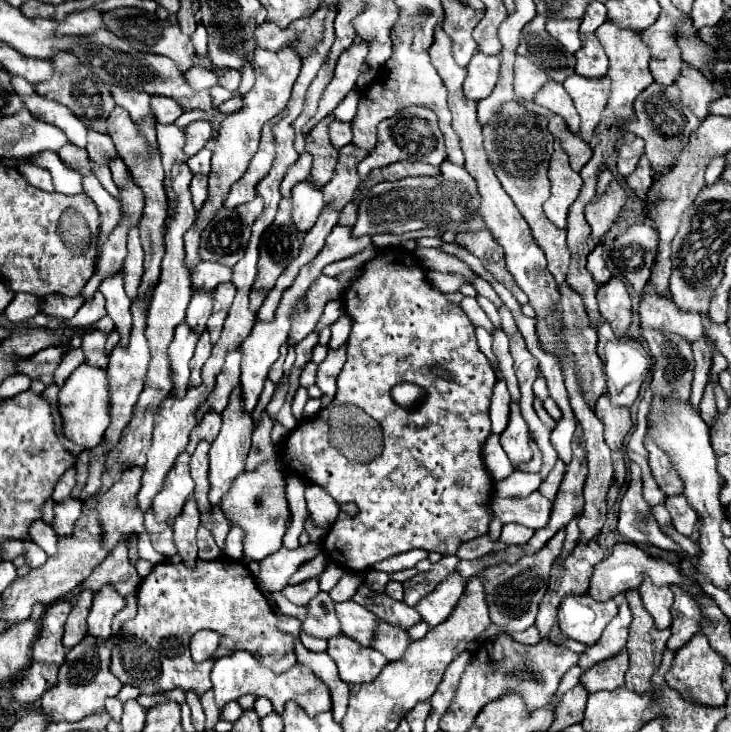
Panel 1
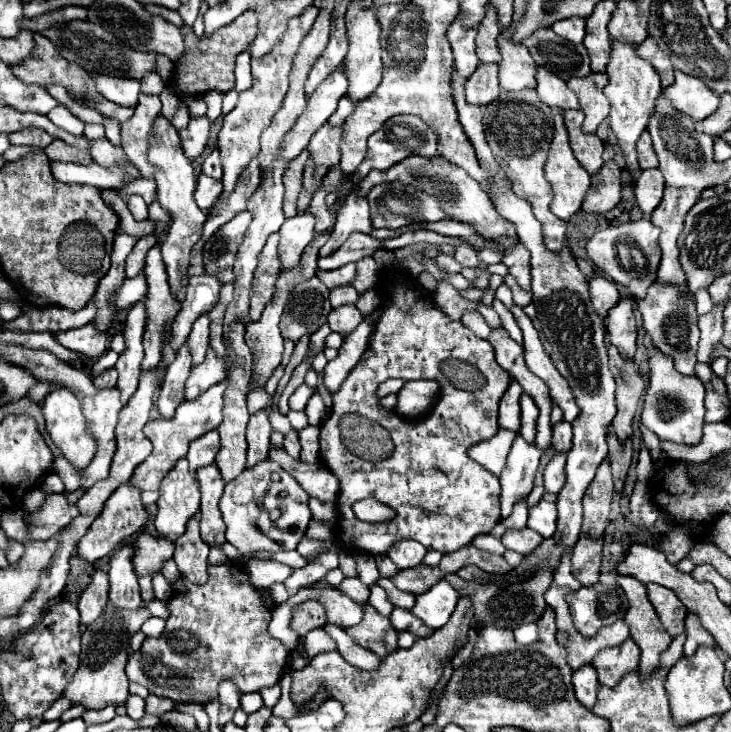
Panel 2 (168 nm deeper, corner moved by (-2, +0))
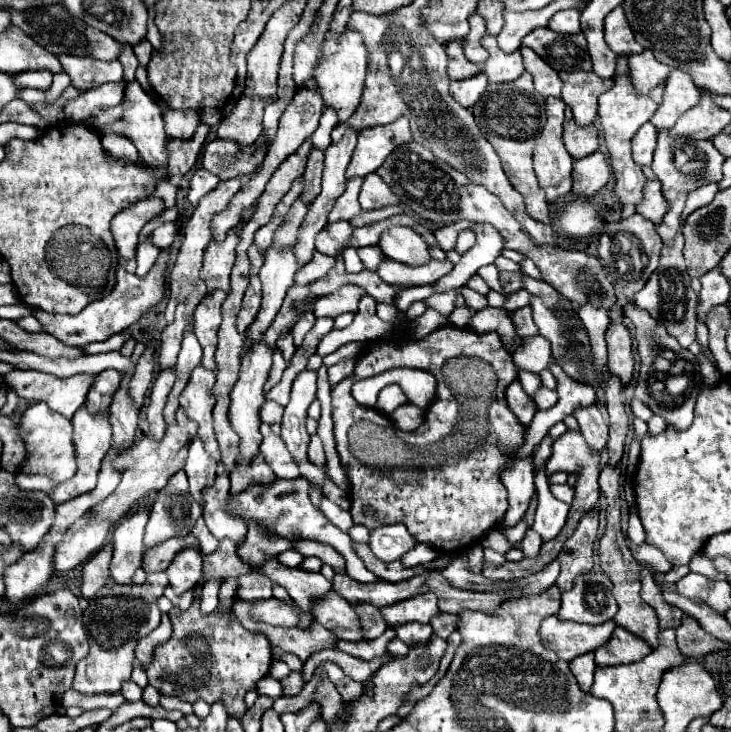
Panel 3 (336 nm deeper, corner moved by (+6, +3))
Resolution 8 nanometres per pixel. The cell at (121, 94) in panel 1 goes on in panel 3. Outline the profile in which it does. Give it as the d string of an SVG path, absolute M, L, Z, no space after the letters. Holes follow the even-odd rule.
M60 55L58 59L64 71L70 75L72 85L76 89L88 91L104 83L122 81L122 63L118 59L98 61L92 57L74 57L74 55Z

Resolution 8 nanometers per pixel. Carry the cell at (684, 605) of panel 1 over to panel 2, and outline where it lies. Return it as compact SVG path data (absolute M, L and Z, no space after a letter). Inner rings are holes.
M694 612L686 614L686 642L684 642L684 656L692 656L698 646L714 646L712 636L702 628L698 616Z

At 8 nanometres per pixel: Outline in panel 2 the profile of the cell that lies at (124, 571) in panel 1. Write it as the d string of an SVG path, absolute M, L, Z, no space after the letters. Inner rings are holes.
M146 532L132 538L132 548L134 548L132 564L136 576L146 576L152 574L154 570L160 570L162 564L174 554L174 546L170 540L152 538Z

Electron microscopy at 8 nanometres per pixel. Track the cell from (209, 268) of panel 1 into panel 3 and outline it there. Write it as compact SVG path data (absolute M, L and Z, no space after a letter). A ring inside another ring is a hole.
M178 307L174 323L162 331L162 345L160 345L160 355L158 355L162 371L172 369L176 365L176 357L178 357L186 327L188 327L188 321L184 317L184 309Z

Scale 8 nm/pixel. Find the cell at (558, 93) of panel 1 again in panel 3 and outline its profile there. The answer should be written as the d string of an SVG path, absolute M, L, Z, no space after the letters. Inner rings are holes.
M522 45L520 53L524 59L526 71L534 77L534 87L538 89L538 93L542 93L544 97L560 97L562 81L558 73L548 63L544 63L544 59L538 57L530 47Z

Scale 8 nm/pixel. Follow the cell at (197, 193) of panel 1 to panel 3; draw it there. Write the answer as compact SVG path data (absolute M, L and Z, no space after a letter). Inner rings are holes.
M196 169L196 173L190 179L190 191L188 191L188 201L196 207L200 197L204 197L208 191L216 189L216 185L220 183L220 179L216 175L212 175L206 169Z

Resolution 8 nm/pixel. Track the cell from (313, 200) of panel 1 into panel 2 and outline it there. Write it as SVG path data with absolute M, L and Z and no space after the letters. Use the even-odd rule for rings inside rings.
M308 210L302 214L296 214L294 218L288 218L282 228L280 228L280 262L282 270L294 268L298 264L298 256L302 254L302 248L314 238L314 226L316 226L316 216L310 214Z

